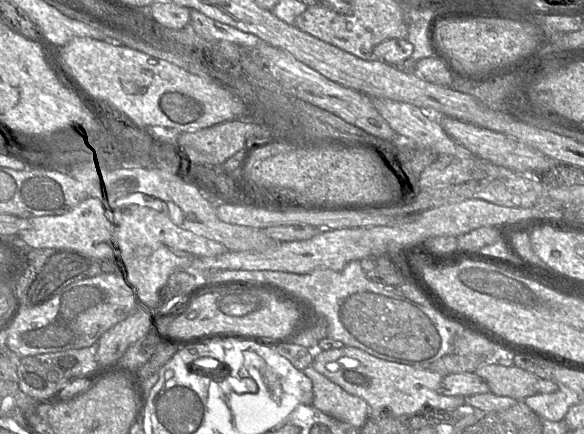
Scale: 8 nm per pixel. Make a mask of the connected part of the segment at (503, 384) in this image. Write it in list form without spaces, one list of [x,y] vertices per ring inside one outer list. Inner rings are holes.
[[[482,364],[475,374],[487,383],[489,392],[496,396],[523,401],[537,393],[536,382],[539,378],[515,366]]]

